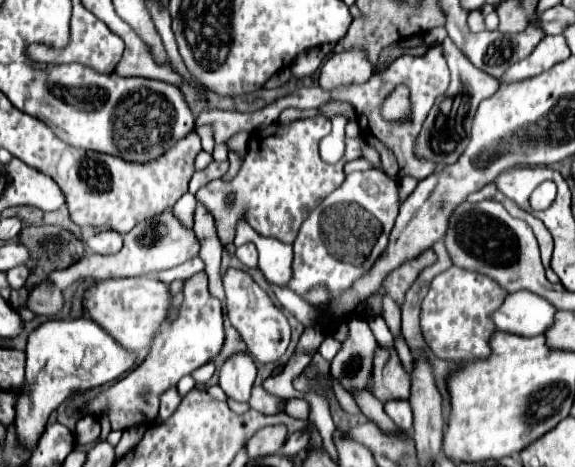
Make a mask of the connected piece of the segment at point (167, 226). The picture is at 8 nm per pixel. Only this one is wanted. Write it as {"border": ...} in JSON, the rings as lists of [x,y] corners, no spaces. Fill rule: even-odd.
{"border":[[[173,209],[161,211],[159,215],[155,215],[151,219],[145,219],[143,223],[135,225],[123,239],[125,239],[125,243],[123,243],[123,249],[119,253],[95,255],[95,253],[89,251],[75,265],[71,265],[63,271],[53,271],[53,275],[47,277],[47,281],[51,281],[53,287],[63,291],[79,279],[95,279],[95,281],[127,279],[127,277],[155,277],[157,279],[159,271],[177,267],[185,261],[191,261],[191,259],[199,257],[199,249],[201,249],[199,237],[195,235],[195,231],[185,227],[173,215]]]}

